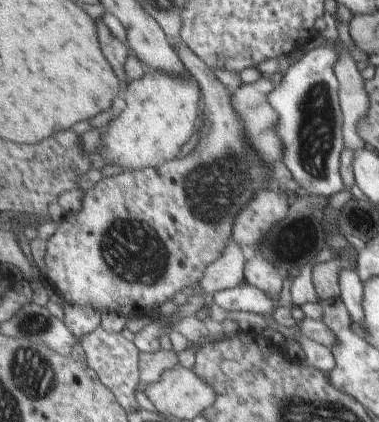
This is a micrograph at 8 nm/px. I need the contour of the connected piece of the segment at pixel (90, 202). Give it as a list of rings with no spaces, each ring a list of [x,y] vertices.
[[[180,39],[171,40],[178,56],[186,65],[189,73],[196,78],[200,89],[203,90],[203,102],[206,104],[203,111],[206,117],[205,125],[201,127],[200,139],[195,146],[195,151],[187,154],[185,159],[166,161],[159,167],[141,168],[138,170],[122,171],[120,174],[107,176],[99,180],[93,187],[85,191],[83,196],[83,207],[77,212],[67,209],[59,219],[59,225],[56,232],[47,240],[46,254],[44,255],[44,263],[46,267],[46,281],[50,282],[51,286],[57,291],[64,303],[79,304],[81,306],[93,306],[97,310],[106,311],[113,309],[118,313],[128,315],[129,313],[150,315],[156,314],[157,308],[161,307],[162,303],[172,301],[174,295],[179,293],[181,289],[194,290],[197,283],[203,280],[205,270],[213,262],[216,262],[225,251],[226,243],[232,237],[232,227],[234,221],[239,217],[240,211],[252,201],[257,192],[265,188],[279,188],[282,184],[275,180],[269,180],[272,166],[269,166],[262,158],[256,155],[254,145],[251,146],[246,139],[246,130],[240,116],[236,112],[232,104],[233,90],[224,86],[215,75],[213,70],[183,41]]]

